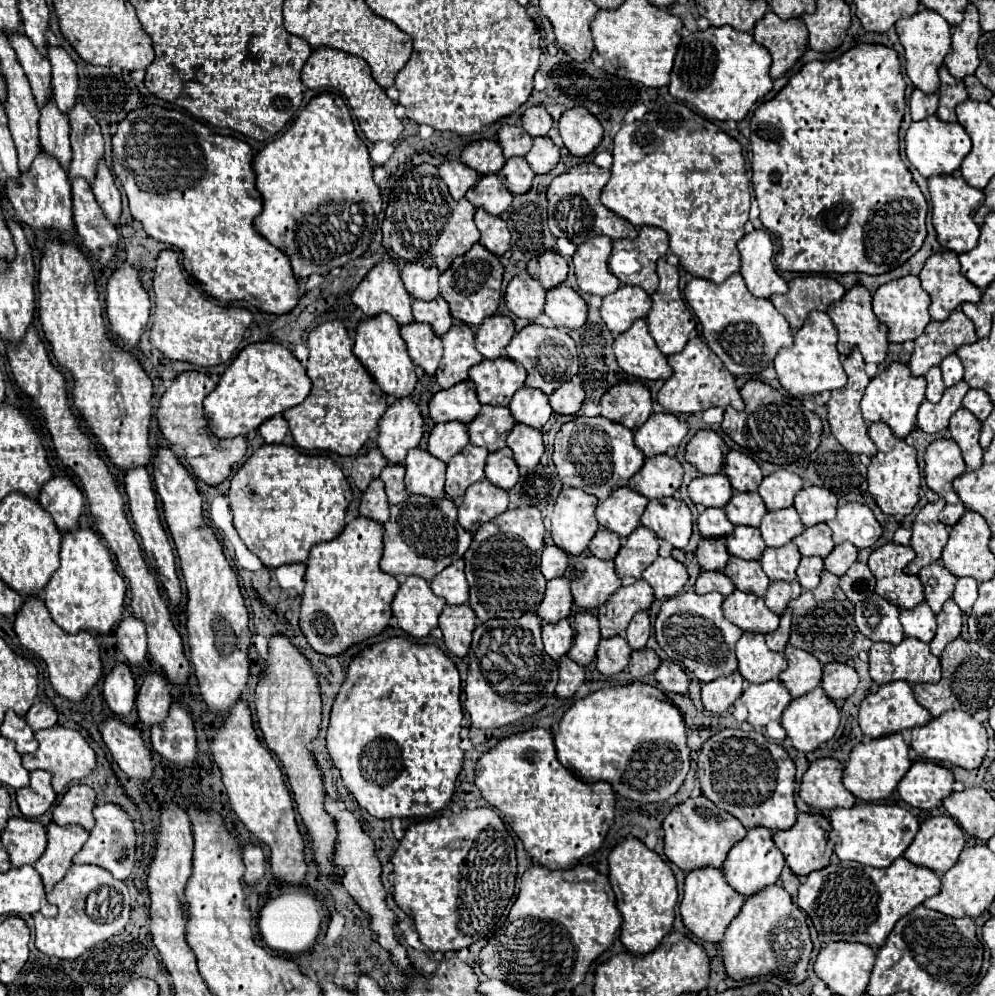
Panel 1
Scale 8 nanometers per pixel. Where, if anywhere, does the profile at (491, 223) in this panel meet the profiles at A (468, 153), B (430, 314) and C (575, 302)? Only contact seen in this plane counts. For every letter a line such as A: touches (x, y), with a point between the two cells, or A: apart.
A: apart
B: apart
C: apart

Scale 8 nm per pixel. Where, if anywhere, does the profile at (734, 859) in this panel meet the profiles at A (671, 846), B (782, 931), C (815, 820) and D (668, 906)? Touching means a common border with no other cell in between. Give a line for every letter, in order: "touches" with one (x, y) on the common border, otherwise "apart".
A: touches (732, 846)
B: touches (760, 889)
C: touches (778, 848)
D: apart

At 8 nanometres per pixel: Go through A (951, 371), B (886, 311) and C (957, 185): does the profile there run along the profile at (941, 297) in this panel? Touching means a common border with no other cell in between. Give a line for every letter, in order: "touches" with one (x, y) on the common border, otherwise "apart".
A: apart
B: touches (928, 295)
C: touches (952, 250)

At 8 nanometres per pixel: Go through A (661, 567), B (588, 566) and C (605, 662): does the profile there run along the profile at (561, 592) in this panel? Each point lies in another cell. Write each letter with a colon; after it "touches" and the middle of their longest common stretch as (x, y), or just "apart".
A: apart
B: touches (570, 588)
C: apart

